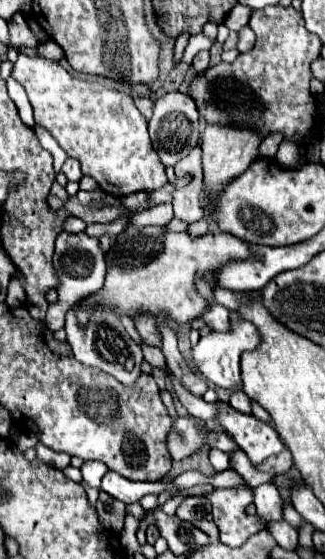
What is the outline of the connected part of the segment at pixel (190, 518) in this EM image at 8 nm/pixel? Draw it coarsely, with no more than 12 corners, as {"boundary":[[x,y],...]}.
{"boundary":[[189,496],[177,508],[181,520],[203,530],[213,542],[219,530],[213,524],[209,502]]}

